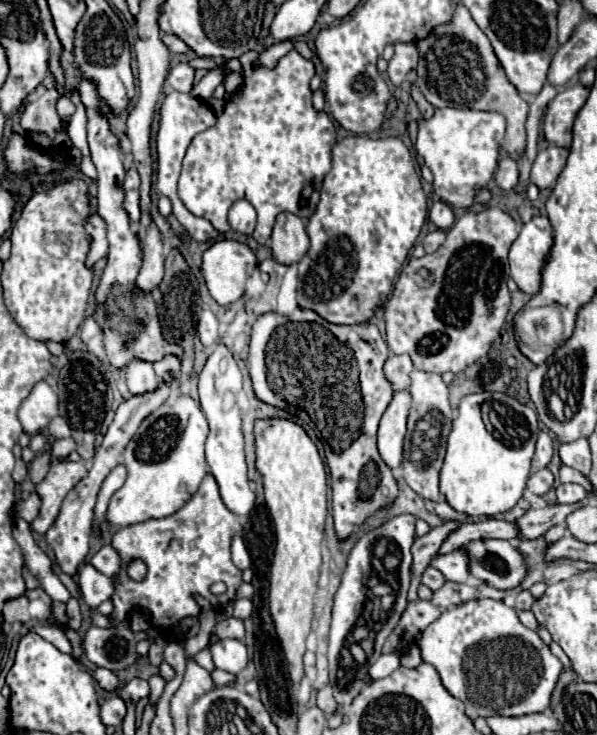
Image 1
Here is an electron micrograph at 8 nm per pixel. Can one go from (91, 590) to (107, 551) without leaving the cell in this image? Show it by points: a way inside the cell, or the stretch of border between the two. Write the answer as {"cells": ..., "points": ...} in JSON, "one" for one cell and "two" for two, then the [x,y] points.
{"cells":"two","points":[[87,560],[96,569],[98,569],[100,573],[104,573],[104,575],[107,575],[108,577],[112,578]]}

